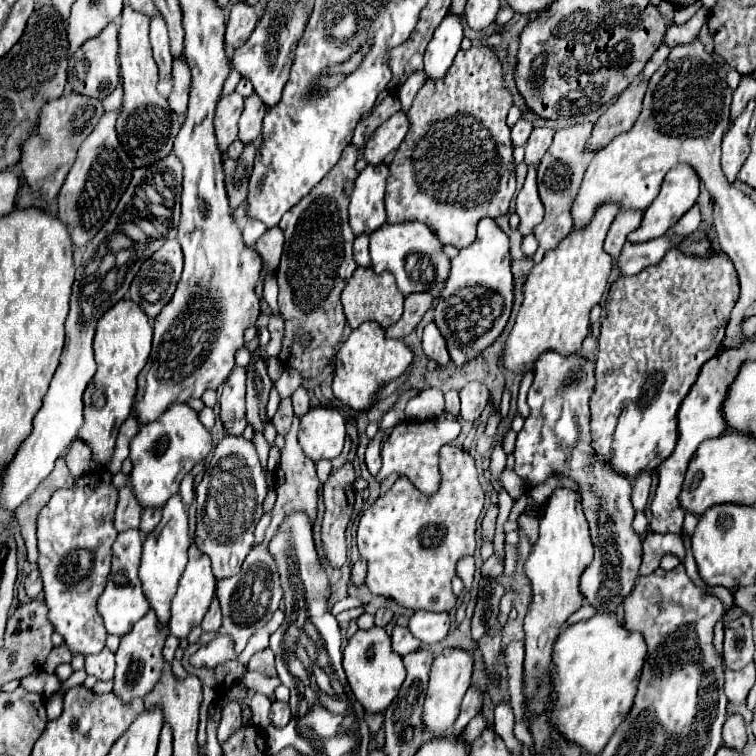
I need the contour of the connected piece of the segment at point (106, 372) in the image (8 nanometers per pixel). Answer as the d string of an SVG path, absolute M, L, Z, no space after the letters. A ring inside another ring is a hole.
M119 300L101 316L97 324L93 344L97 362L97 372L93 376L95 392L85 400L85 424L79 430L79 438L89 442L93 458L99 464L107 464L111 460L119 426L131 416L137 392L137 374L147 364L151 352L151 336L153 328L145 318L145 312L133 300Z

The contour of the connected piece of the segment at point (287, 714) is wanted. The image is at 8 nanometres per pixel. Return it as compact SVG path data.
M273 702L273 704L271 704L269 718L271 718L271 724L273 724L273 726L285 726L285 724L291 720L291 710L289 710L289 706L283 704L283 702Z

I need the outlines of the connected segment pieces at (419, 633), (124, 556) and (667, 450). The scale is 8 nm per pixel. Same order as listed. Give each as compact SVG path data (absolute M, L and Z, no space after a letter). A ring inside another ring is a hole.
M415 612L409 618L409 632L419 638L423 644L441 642L449 632L449 614L447 612Z
M127 530L121 532L113 544L113 560L111 560L111 572L107 576L107 586L97 602L97 610L103 616L105 628L109 634L125 636L133 624L143 618L149 612L149 602L141 590L141 580L137 576L139 570L139 558L141 558L141 536L139 530Z
M673 248L657 266L613 282L605 304L607 316L599 334L595 360L597 382L591 396L591 448L613 472L637 478L641 472L653 472L671 456L677 442L679 406L695 384L701 366L721 350L721 340L737 298L739 278L723 254L687 258L681 250Z

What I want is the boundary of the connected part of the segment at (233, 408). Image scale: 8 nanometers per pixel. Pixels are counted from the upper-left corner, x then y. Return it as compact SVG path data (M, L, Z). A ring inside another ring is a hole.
M235 368L221 390L221 420L225 432L231 436L241 436L247 428L245 422L245 368Z

